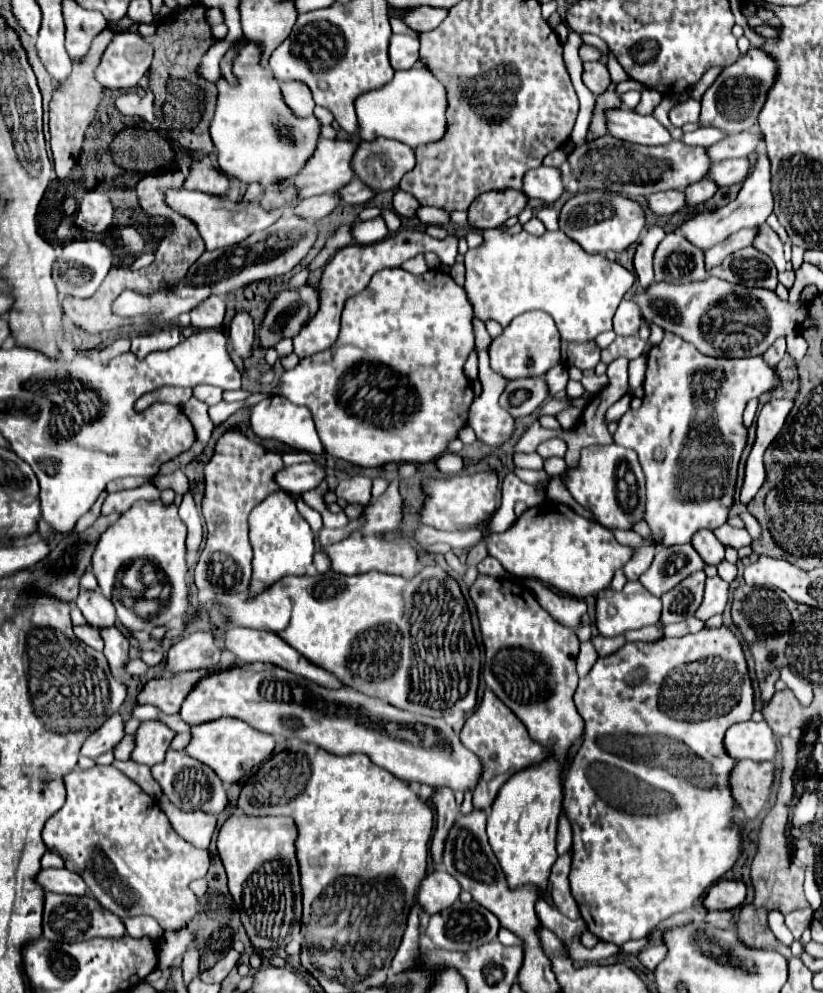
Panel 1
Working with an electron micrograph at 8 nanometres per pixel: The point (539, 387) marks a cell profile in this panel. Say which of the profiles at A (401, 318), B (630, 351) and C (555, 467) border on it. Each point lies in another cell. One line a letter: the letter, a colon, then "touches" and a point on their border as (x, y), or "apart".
A: apart
B: apart
C: apart

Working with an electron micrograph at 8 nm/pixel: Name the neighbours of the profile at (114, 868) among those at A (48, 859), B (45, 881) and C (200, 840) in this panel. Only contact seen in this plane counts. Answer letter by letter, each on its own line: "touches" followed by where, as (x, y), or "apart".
A: touches (59, 855)
B: touches (80, 876)
C: touches (175, 830)

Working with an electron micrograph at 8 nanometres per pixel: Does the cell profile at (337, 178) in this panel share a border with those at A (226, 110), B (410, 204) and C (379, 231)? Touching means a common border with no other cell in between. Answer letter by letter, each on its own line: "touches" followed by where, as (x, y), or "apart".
A: touches (301, 170)
B: apart
C: apart

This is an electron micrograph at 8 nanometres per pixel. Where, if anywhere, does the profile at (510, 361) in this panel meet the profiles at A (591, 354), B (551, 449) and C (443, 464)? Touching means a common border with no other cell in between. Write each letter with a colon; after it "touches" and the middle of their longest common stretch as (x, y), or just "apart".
A: touches (560, 352)
B: apart
C: apart

